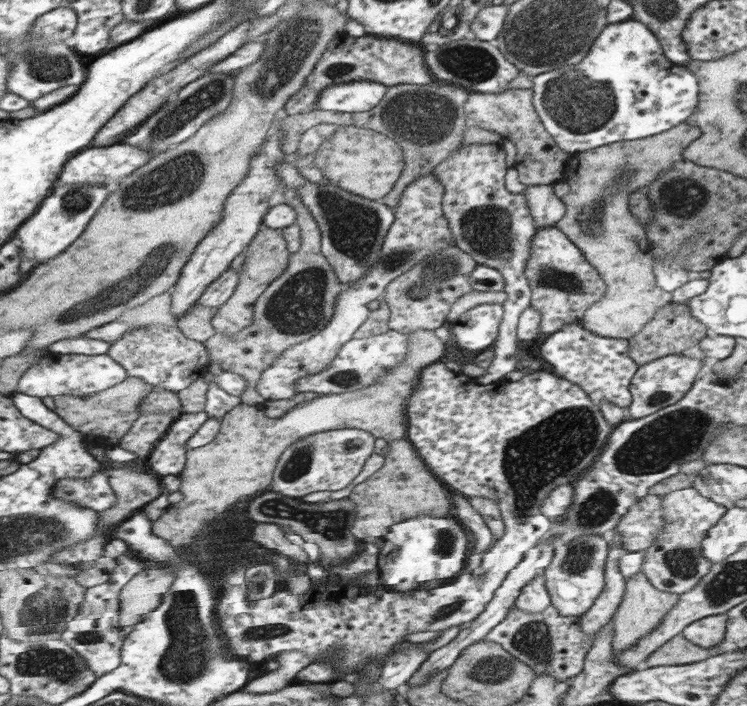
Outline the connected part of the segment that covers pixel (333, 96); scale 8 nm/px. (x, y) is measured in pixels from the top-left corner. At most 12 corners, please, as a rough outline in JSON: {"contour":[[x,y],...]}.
{"contour":[[379,82],[329,86],[317,110],[369,112],[385,96]]}

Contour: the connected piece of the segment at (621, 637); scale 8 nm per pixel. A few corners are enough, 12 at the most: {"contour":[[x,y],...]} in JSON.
{"contour":[[643,572],[625,582],[613,614],[613,652],[633,650],[661,626],[679,596]]}

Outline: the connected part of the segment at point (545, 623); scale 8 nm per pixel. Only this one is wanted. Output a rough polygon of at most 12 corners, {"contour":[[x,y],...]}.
{"contour":[[513,604],[479,642],[535,676],[581,674],[593,646],[581,616]]}

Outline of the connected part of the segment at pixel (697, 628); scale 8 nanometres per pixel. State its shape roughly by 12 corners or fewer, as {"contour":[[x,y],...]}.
{"contour":[[727,614],[691,622],[681,636],[699,648],[725,642]]}

